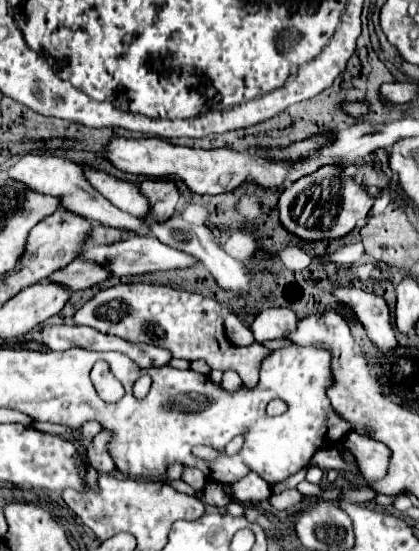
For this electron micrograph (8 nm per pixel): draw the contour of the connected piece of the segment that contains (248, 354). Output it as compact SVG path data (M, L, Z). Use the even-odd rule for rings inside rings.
M116 284L106 290L100 290L90 298L90 304L82 304L82 308L74 314L76 326L90 326L98 332L108 332L122 340L130 340L130 344L158 344L172 352L174 358L184 360L206 360L212 370L236 370L244 382L244 386L252 388L258 382L258 366L270 350L260 344L252 344L246 348L236 348L224 334L224 308L212 300L194 292L176 290L170 286L158 284Z

